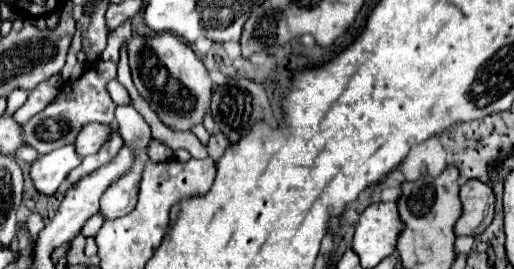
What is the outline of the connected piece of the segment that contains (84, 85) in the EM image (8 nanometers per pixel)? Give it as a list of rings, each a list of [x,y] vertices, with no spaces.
[[[98,60],[96,64],[92,64],[90,68],[86,68],[86,72],[74,80],[74,82],[66,82],[58,94],[58,98],[52,102],[52,106],[48,106],[46,110],[42,110],[40,114],[32,116],[26,124],[24,124],[24,140],[34,146],[40,154],[48,154],[60,146],[66,144],[74,144],[80,126],[86,126],[90,122],[102,122],[102,124],[112,124],[114,122],[114,110],[116,104],[112,102],[106,84],[110,80],[116,78],[116,62],[104,62]]]

